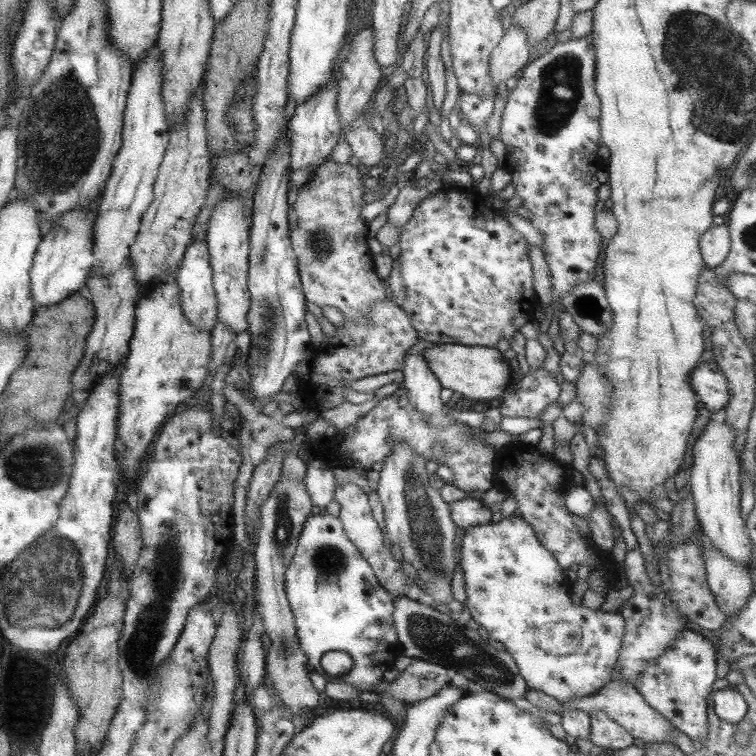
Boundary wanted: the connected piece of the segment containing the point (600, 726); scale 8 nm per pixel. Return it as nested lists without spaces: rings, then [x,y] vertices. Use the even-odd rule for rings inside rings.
[[[599,709],[591,711],[587,740],[597,747],[603,747],[603,751],[624,749],[633,743],[632,736]]]

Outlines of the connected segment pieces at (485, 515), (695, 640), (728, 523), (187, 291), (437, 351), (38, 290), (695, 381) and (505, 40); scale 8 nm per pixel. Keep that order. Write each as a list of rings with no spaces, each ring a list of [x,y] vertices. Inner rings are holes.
[[[469,497],[449,504],[451,512],[451,521],[455,527],[466,532],[473,526],[480,526],[490,523],[491,510],[481,501]]]
[[[686,628],[675,636],[675,640],[659,654],[643,664],[635,680],[635,690],[653,710],[669,720],[671,726],[689,736],[691,740],[703,742],[707,738],[707,700],[711,694],[715,677],[713,644],[695,630]]]
[[[709,420],[706,423],[692,446],[693,466],[687,487],[690,489],[698,528],[710,546],[729,560],[750,567],[751,542],[744,533],[744,517],[740,513],[740,465],[734,450],[734,438],[735,432],[729,428],[729,424],[725,424],[725,420],[721,423]]]
[[[192,240],[183,253],[179,267],[174,273],[177,288],[179,288],[179,306],[187,322],[203,332],[209,333],[217,318],[217,298],[213,290],[213,275],[209,267],[209,254],[203,240]]]
[[[429,345],[423,349],[423,360],[439,380],[441,388],[449,388],[458,392],[461,398],[481,400],[484,404],[507,390],[511,379],[511,369],[495,347]]]
[[[97,203],[87,210],[69,210],[57,216],[37,245],[29,269],[29,294],[35,306],[53,306],[70,294],[83,291],[91,272],[91,247],[93,247],[93,221],[97,217]]]
[[[713,360],[695,364],[689,374],[689,385],[697,400],[711,413],[721,410],[729,400],[725,375],[715,366]]]
[[[511,25],[489,56],[488,70],[491,82],[499,86],[507,78],[517,76],[531,59],[524,31]]]

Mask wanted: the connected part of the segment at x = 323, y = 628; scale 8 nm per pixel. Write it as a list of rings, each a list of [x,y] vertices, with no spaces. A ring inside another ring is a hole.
[[[310,514],[304,520],[302,530],[299,534],[299,539],[295,548],[295,554],[291,558],[291,562],[287,564],[287,570],[283,574],[283,590],[288,601],[290,612],[293,614],[293,625],[295,625],[295,636],[298,638],[299,648],[305,653],[307,657],[307,666],[312,668],[312,672],[321,674],[326,682],[346,682],[347,684],[357,687],[361,691],[373,690],[372,686],[375,686],[380,681],[383,681],[383,672],[391,669],[394,665],[393,662],[398,656],[402,655],[402,648],[396,637],[395,628],[393,628],[393,620],[391,620],[392,608],[392,597],[388,594],[387,590],[383,589],[377,582],[375,575],[373,574],[372,568],[369,563],[359,554],[359,551],[355,546],[344,536],[345,532],[342,530],[340,520],[331,514]],[[331,650],[339,650],[339,652],[346,652],[349,654],[349,658],[352,660],[352,667],[346,673],[346,675],[337,677],[326,674],[321,666],[319,665],[319,658],[325,654],[325,652],[331,652]]]

